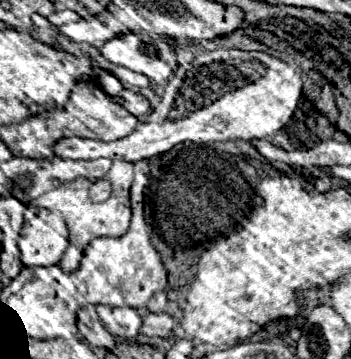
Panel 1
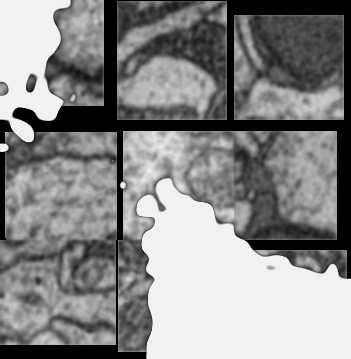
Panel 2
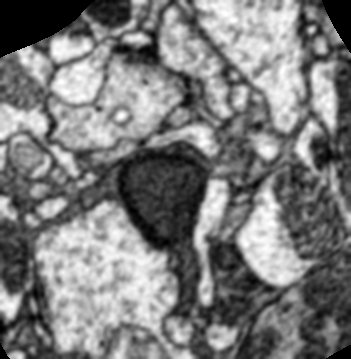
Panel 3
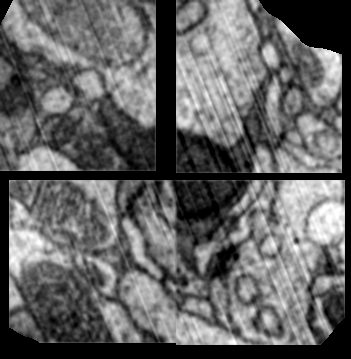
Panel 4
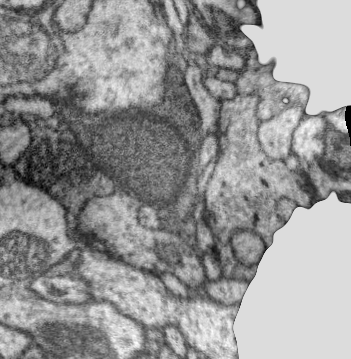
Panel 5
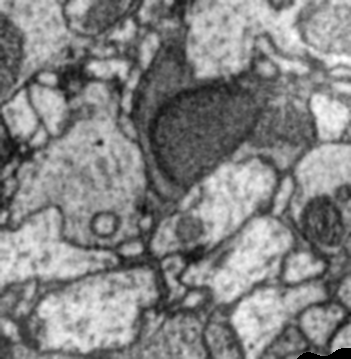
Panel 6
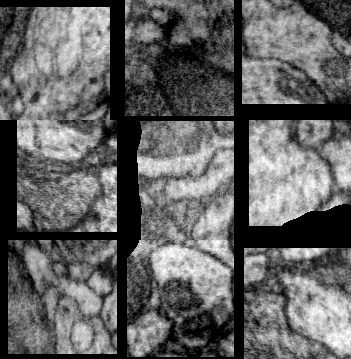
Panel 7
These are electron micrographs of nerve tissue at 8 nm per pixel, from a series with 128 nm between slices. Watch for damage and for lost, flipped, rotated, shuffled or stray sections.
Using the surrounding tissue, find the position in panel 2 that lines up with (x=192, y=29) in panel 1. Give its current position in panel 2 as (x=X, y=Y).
(x=141, y=308)

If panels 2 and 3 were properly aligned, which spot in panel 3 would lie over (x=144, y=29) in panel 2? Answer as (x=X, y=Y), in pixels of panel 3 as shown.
(x=206, y=246)

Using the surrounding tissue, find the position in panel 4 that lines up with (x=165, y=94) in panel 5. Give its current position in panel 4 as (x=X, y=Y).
(x=236, y=131)

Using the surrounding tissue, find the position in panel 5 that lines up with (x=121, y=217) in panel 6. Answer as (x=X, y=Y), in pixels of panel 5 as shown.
(x=229, y=237)

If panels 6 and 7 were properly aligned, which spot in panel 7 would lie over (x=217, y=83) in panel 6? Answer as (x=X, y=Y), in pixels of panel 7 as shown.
(x=188, y=65)

